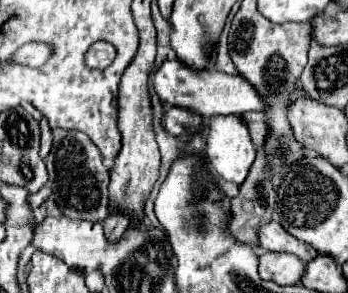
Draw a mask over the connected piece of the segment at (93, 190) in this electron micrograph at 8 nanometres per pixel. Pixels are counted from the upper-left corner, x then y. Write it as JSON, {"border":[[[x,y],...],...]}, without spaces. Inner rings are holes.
{"border":[[[53,129],[53,139],[59,141],[53,143],[51,153],[47,155],[47,171],[57,207],[69,219],[103,221],[109,215],[109,171],[103,165],[99,149],[83,133],[65,133],[63,129]]]}

